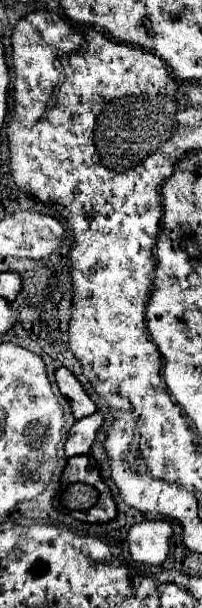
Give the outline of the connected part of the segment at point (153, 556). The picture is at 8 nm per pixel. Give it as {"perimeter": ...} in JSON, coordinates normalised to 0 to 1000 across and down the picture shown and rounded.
{"perimeter":[[[752,855],[663,862],[634,875],[634,901],[673,924],[802,928],[842,914],[861,868],[832,855]]]}

